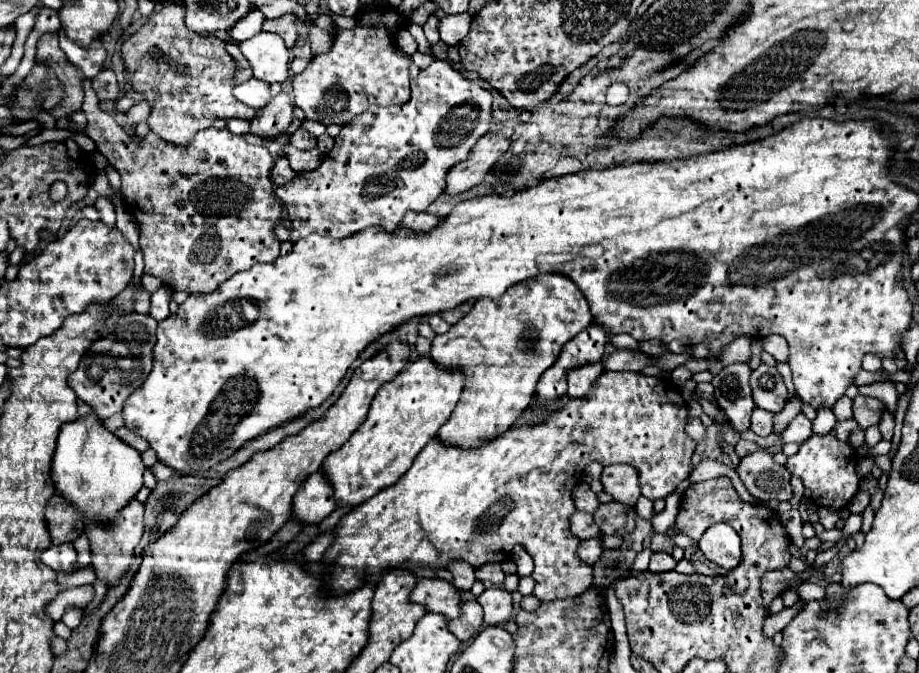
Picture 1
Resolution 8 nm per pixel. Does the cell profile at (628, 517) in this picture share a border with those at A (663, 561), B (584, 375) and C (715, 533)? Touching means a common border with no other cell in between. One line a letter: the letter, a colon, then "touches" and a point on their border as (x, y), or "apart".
A: apart
B: apart
C: apart

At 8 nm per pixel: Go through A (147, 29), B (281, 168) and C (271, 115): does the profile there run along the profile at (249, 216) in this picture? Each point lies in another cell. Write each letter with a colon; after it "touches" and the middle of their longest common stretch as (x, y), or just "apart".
A: touches (179, 144)
B: touches (270, 174)
C: touches (269, 152)

